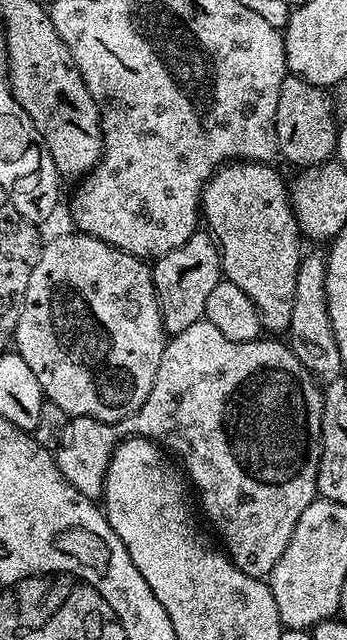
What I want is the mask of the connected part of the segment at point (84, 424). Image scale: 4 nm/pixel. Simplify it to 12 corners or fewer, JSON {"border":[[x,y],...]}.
{"border":[[209,320],[151,394],[72,417],[88,500],[131,436],[179,461],[229,559],[265,578],[318,499],[325,393],[284,339]]}

